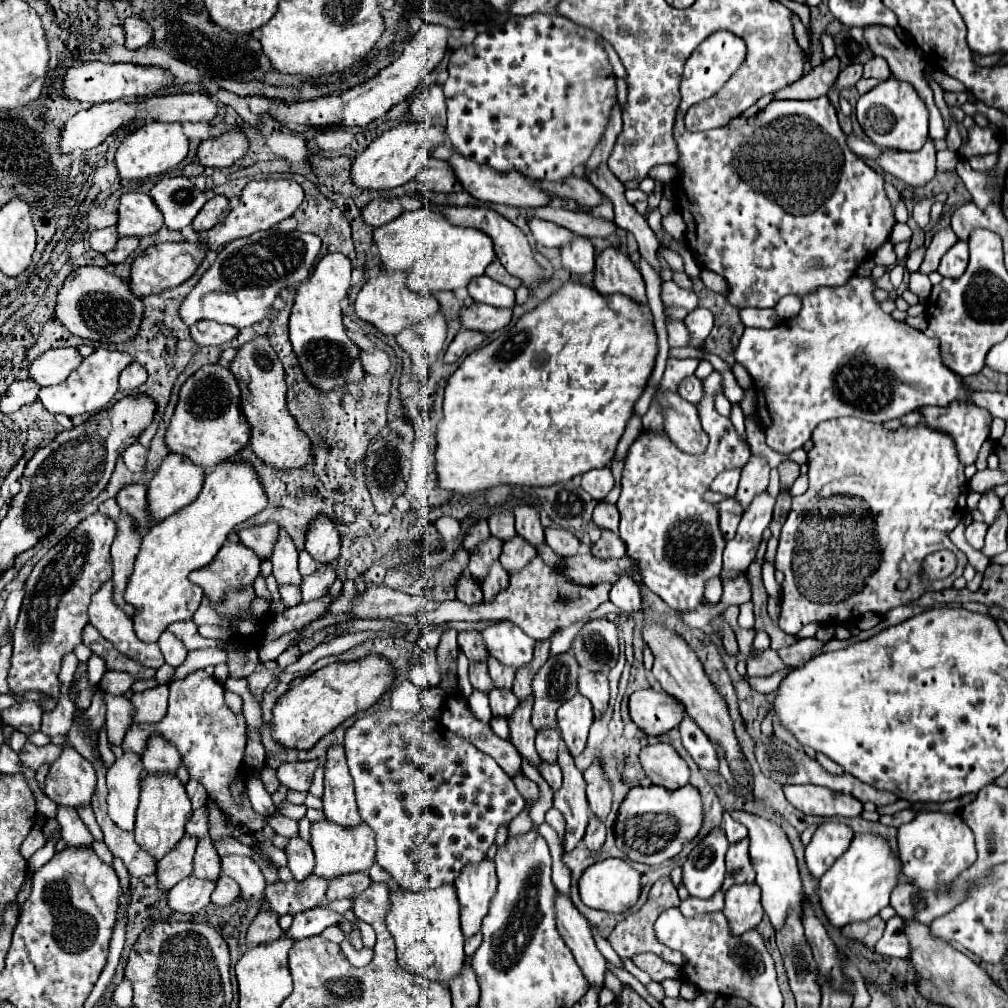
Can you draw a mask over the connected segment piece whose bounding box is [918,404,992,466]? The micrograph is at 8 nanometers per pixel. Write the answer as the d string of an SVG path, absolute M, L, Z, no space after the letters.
M952 404L952 406L922 406L918 412L924 416L922 424L936 430L944 432L954 438L958 458L964 466L974 464L980 446L988 440L988 430L992 416L988 410L978 408L978 406L962 406L962 404Z

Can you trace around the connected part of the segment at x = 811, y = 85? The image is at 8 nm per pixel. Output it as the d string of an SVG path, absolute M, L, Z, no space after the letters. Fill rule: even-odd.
M830 58L816 66L812 72L802 76L792 86L786 86L774 94L774 100L814 100L824 96L836 82L840 72L840 60Z

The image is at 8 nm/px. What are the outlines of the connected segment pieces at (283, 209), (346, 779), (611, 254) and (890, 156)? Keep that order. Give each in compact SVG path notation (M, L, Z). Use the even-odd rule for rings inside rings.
M268 178L268 180L252 180L244 186L242 196L240 196L240 204L236 210L232 210L226 220L222 220L218 226L214 226L212 230L208 230L206 234L198 234L200 240L210 248L216 250L220 244L228 244L236 238L242 236L250 236L254 232L260 230L268 230L272 226L276 226L278 222L282 222L284 218L292 216L294 210L302 204L304 200L304 192L302 186L298 186L298 182L294 180L284 180L284 178Z
M332 746L328 750L326 768L324 768L324 814L330 822L338 826L352 828L354 824L362 824L362 818L356 808L354 784L348 772L346 756L342 746Z
M606 248L596 258L594 270L594 288L602 292L602 296L624 294L630 300L646 306L646 288L638 268L630 262L628 256L614 248Z
M928 138L918 152L884 150L872 160L878 168L904 180L908 186L924 186L936 172L936 150L932 138Z

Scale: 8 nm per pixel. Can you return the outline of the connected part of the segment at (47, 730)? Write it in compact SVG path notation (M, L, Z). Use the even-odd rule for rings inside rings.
M68 692L64 694L64 702L58 702L58 706L42 716L42 732L48 736L58 736L58 734L68 734L72 728L72 714L76 706L70 702Z

